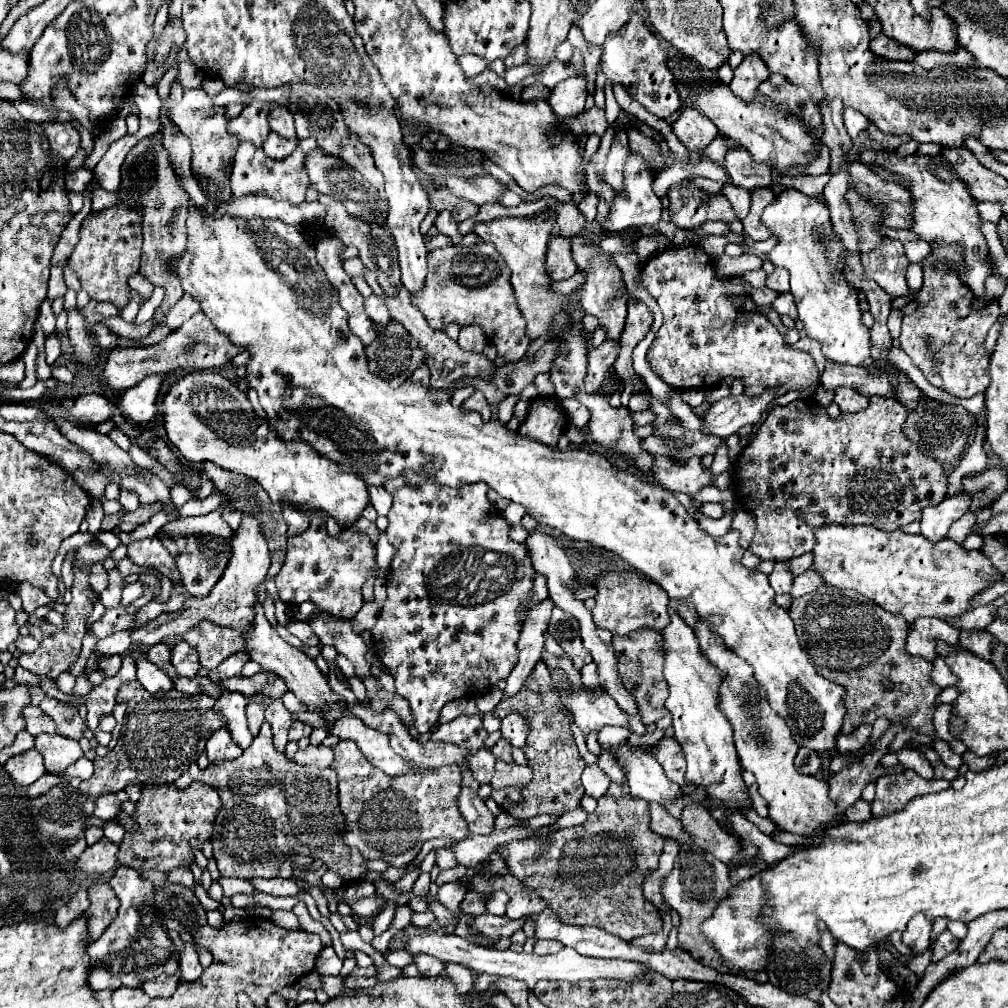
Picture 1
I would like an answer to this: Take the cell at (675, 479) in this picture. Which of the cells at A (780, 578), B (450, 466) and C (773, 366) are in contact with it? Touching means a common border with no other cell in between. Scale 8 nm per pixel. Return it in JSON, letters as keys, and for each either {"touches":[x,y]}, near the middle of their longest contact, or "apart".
{"A":"apart","B":{"touches":[663,486]},"C":"apart"}

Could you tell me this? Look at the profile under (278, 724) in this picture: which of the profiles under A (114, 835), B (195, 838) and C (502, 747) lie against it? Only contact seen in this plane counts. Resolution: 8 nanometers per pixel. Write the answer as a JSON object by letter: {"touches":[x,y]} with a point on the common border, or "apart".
{"A":"apart","B":"apart","C":"apart"}

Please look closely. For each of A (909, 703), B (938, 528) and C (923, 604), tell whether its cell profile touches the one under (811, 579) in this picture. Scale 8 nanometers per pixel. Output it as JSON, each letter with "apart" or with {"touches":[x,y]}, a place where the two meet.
{"A":{"touches":[809,593]},"B":"apart","C":{"touches":[819,574]}}

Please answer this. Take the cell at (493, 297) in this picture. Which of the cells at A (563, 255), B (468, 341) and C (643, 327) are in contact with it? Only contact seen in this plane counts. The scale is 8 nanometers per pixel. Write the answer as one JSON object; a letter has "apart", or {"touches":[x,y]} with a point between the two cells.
{"A":"apart","B":{"touches":[480,328]},"C":"apart"}

